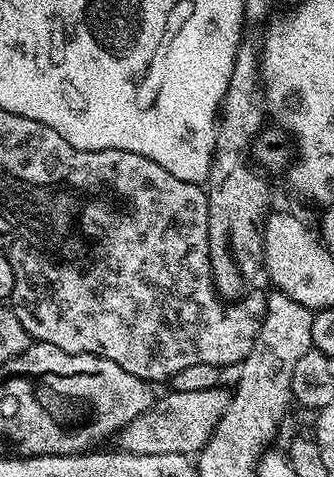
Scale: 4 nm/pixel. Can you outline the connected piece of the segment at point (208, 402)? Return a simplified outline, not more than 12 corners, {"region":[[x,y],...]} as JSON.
{"region":[[167,391],[116,434],[136,455],[197,454],[231,394]]}

